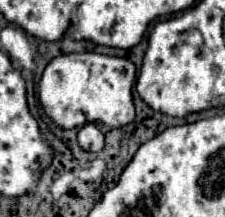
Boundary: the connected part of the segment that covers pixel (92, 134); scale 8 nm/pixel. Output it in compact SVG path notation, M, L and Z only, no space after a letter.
M93 123L83 125L83 127L79 129L77 139L79 139L79 147L81 147L81 149L85 149L85 151L95 151L95 153L103 149L103 141L105 141L103 133L101 133L101 131L97 129L97 125L93 125Z

